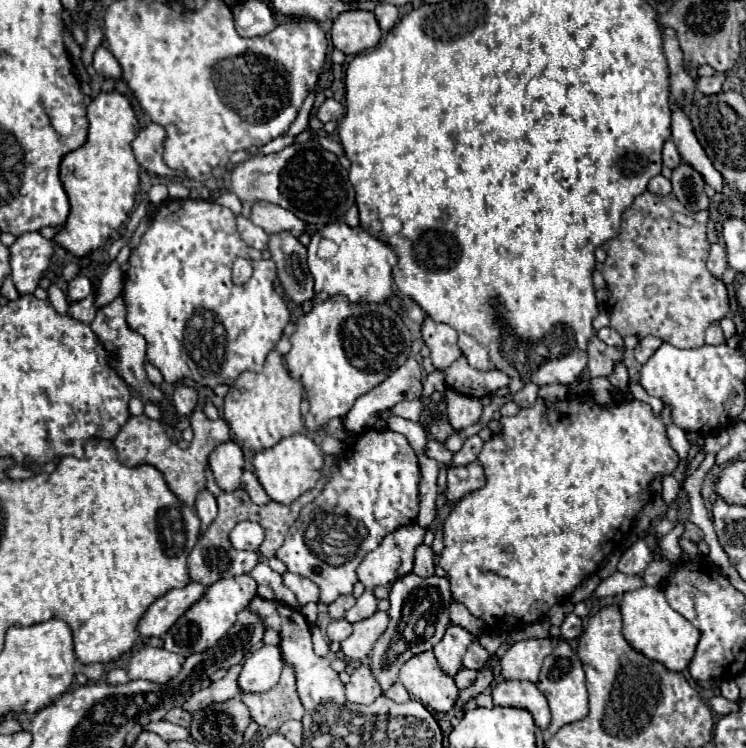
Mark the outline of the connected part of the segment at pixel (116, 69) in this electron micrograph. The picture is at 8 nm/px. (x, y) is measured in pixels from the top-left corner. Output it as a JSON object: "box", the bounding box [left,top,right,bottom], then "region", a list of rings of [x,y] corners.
{"box":[92,46,122,78],"region":[[[98,46],[98,48],[96,48],[92,66],[94,66],[94,70],[96,70],[98,74],[102,74],[102,76],[112,76],[112,78],[120,78],[120,76],[122,76],[120,64],[118,64],[116,58],[110,54],[110,50],[104,48],[104,46]]]}

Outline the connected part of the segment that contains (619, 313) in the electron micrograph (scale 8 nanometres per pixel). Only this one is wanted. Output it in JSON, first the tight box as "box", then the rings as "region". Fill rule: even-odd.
{"box":[602,192,730,348],"region":[[[644,192],[632,202],[630,208],[622,212],[620,234],[602,244],[602,248],[608,254],[602,276],[610,292],[610,328],[614,328],[620,336],[636,334],[644,338],[652,334],[676,348],[704,346],[706,328],[714,322],[720,322],[730,312],[726,286],[720,280],[716,280],[706,268],[710,252],[710,242],[706,238],[706,222],[708,212],[690,214],[672,194],[656,196],[652,192]],[[678,214],[690,218],[692,224],[680,224],[676,220]]]}

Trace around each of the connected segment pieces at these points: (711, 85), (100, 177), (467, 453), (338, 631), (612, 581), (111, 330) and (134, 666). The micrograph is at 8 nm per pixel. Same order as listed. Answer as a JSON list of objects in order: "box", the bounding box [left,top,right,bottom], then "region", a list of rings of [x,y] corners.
[{"box":[696,74,724,96],"region":[[[718,74],[718,76],[708,76],[708,78],[698,78],[698,84],[696,88],[704,94],[704,96],[712,96],[716,92],[722,92],[722,82],[724,82],[724,76]]]},{"box":[54,90,140,256],"region":[[[116,90],[100,92],[88,106],[88,122],[88,140],[78,150],[66,154],[60,164],[60,180],[70,200],[70,216],[54,240],[74,256],[86,256],[90,250],[100,248],[126,220],[138,192],[140,166],[130,142],[140,126],[130,100]]]},{"box":[452,436,482,466],"region":[[[470,436],[464,446],[454,454],[454,460],[452,460],[452,466],[464,466],[464,464],[470,464],[470,462],[476,462],[480,450],[482,450],[482,438],[480,436]]]},{"box":[326,618,352,642],"region":[[[344,618],[332,620],[328,624],[328,628],[326,628],[326,634],[328,634],[330,642],[342,642],[342,640],[346,640],[352,634],[352,624],[346,622]]]},{"box":[594,572,644,598],"region":[[[616,572],[616,574],[612,574],[610,578],[606,578],[606,580],[602,580],[598,584],[598,588],[594,590],[594,598],[616,596],[616,594],[622,594],[622,592],[628,592],[628,590],[636,590],[636,588],[642,588],[642,586],[644,586],[642,578],[626,576],[622,572]]]},{"box":[90,296,162,404],"region":[[[118,296],[112,304],[104,306],[98,310],[96,318],[92,320],[90,324],[92,332],[98,336],[100,344],[110,352],[110,364],[118,370],[118,374],[126,380],[126,384],[130,384],[144,400],[148,402],[154,402],[154,404],[162,404],[162,392],[158,386],[150,384],[148,378],[146,378],[146,372],[144,372],[144,362],[146,362],[146,342],[140,334],[132,332],[126,324],[126,308],[124,308],[124,300],[122,296]]]},{"box":[128,646,184,684],"region":[[[144,646],[132,652],[128,660],[128,676],[132,680],[142,678],[142,680],[164,684],[180,672],[182,664],[184,664],[184,658],[176,656],[174,652],[168,652],[166,648]]]}]

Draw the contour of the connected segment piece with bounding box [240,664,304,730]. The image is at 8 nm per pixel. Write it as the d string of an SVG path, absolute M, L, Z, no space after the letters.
M284 664L282 676L274 688L260 694L240 692L240 700L250 708L252 720L262 728L278 730L286 720L300 720L304 716L304 708L296 692L294 668L290 664Z

